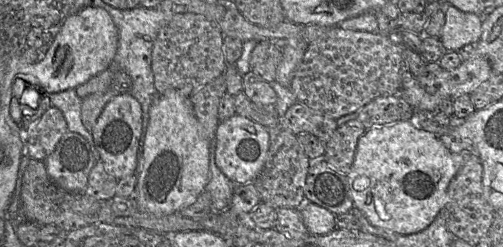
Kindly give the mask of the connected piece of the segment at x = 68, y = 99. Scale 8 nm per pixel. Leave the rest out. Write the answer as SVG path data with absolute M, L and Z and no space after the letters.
M68 89L61 92L49 94L52 106L58 108L64 115L68 131L75 132L83 136L92 151L95 162L101 161L100 154L97 151L93 135L83 125L81 118L82 100L75 89Z

